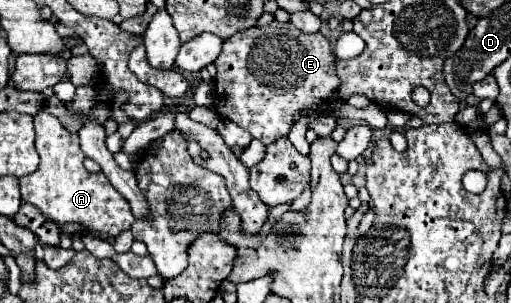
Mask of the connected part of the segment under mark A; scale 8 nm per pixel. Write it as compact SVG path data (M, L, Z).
M40 109L38 117L34 117L34 127L40 167L32 175L20 179L22 201L38 207L40 213L48 221L60 225L64 233L98 231L116 237L118 233L126 231L134 221L130 203L110 185L104 173L88 173L84 169L82 159L85 155L78 134L64 129L64 125L44 109Z

